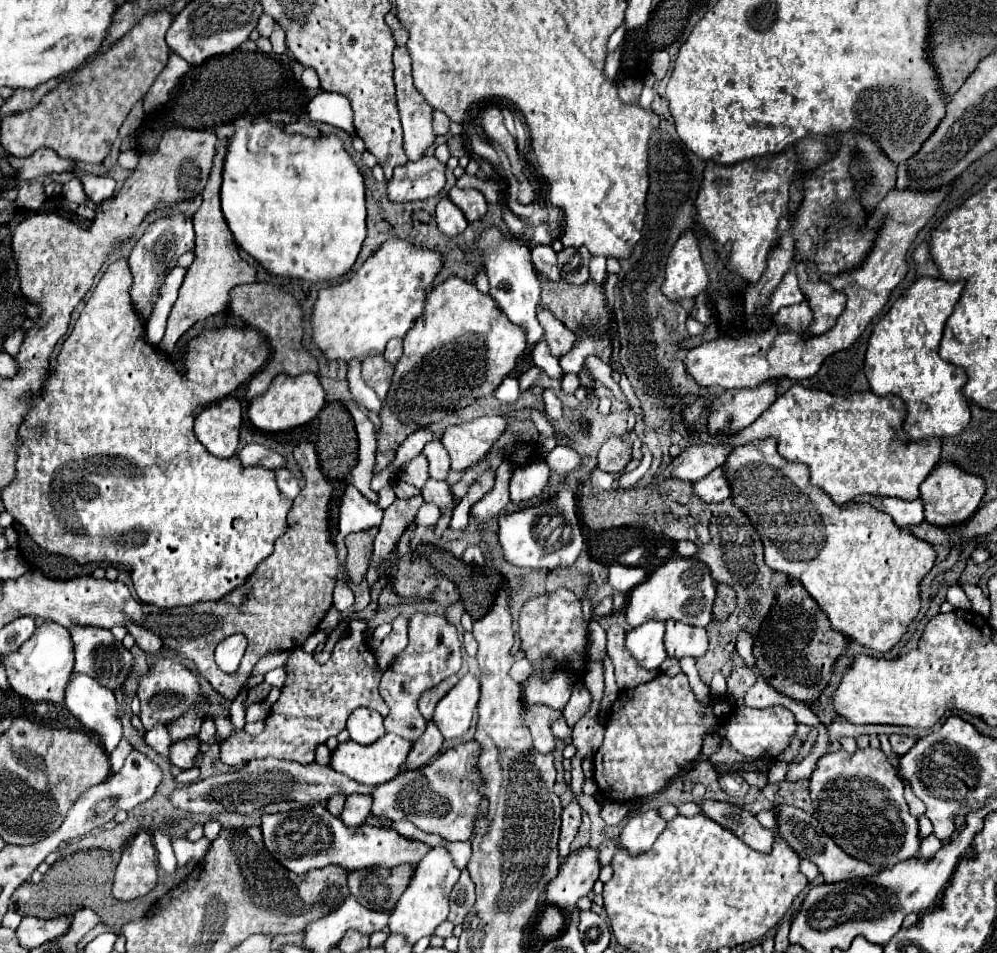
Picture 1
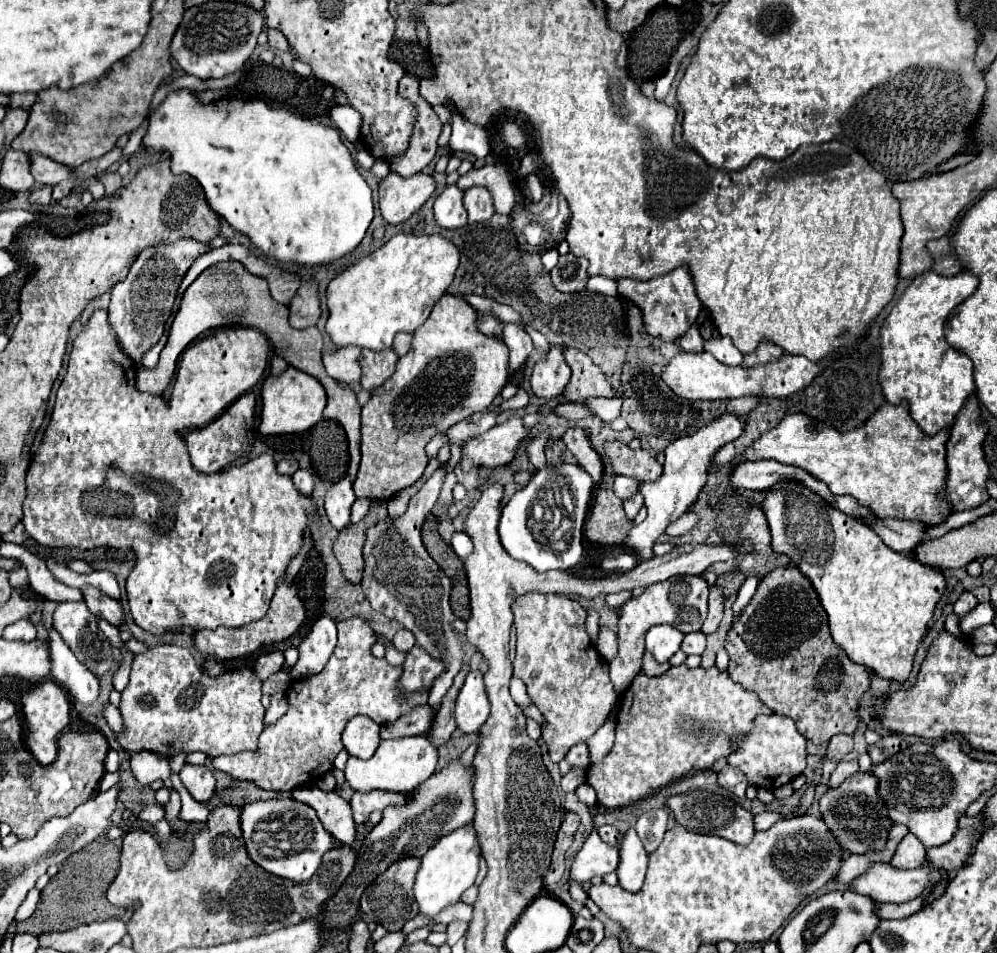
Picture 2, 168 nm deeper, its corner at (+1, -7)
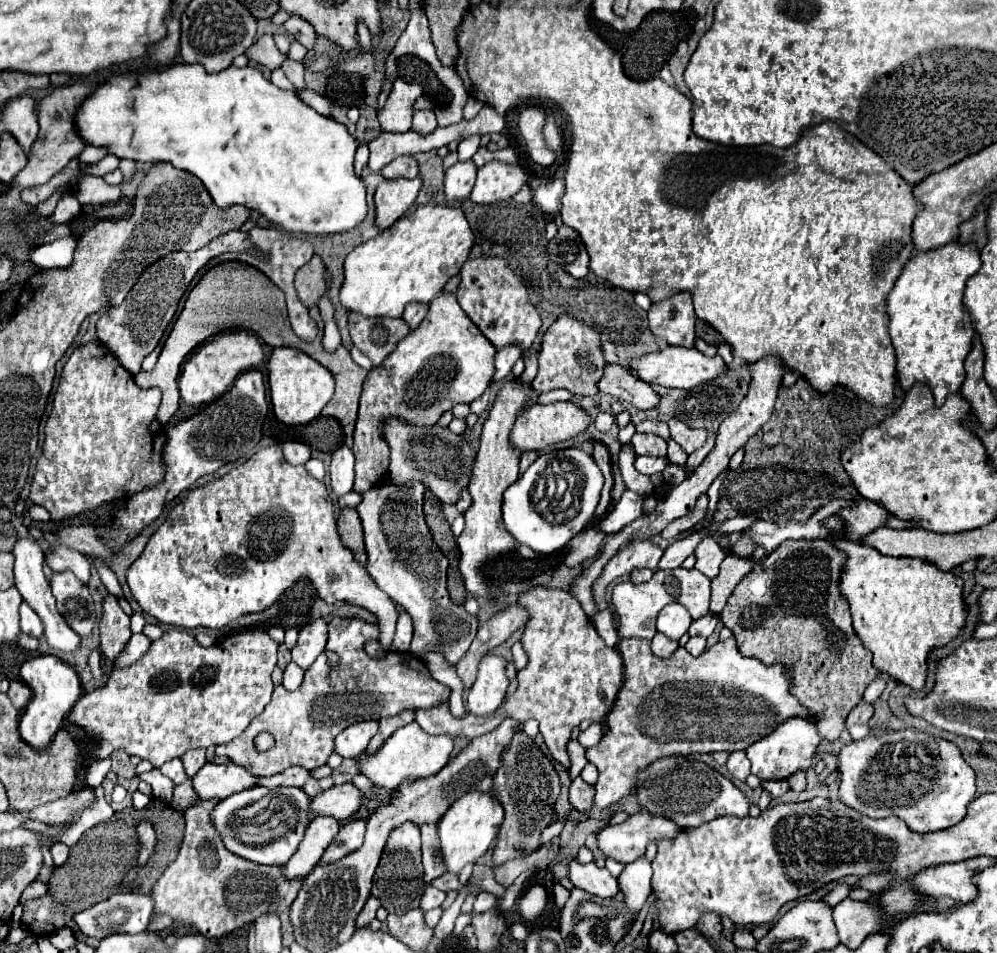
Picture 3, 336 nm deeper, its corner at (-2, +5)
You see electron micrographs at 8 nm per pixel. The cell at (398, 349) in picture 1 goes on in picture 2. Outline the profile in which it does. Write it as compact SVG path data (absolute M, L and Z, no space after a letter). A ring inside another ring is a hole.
M402 332L402 334L396 334L392 348L396 350L398 356L404 356L404 354L408 352L408 348L410 348L410 340L412 340L412 334L404 334L404 332Z

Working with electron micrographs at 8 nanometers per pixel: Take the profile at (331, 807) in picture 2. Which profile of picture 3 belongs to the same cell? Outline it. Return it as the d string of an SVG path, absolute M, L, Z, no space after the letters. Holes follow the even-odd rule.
M321 816L307 826L307 834L299 844L299 850L291 856L291 862L285 864L285 878L305 878L321 860L327 846L333 842L339 830L339 822L331 816Z

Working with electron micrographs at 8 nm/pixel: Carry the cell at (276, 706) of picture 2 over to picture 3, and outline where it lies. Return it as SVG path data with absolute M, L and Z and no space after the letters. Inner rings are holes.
M291 662L291 664L285 668L283 686L287 686L287 690L297 688L297 684L301 684L301 682L303 682L303 674L305 674L305 670L303 670L301 666L297 666L295 662Z

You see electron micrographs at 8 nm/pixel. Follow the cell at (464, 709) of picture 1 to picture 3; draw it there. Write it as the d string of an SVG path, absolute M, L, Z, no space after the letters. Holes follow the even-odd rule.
M487 654L481 660L477 680L471 686L467 696L467 710L471 714L477 714L477 716L491 714L495 708L501 706L509 686L505 668L507 668L507 660L503 656Z

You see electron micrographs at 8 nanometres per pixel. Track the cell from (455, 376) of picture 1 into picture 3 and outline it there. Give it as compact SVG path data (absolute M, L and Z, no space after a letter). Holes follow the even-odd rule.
M439 294L439 298L435 298L435 302L429 304L429 312L425 320L415 330L411 330L409 336L403 338L403 342L399 342L393 354L389 354L383 360L383 366L371 368L365 378L365 386L363 386L363 394L359 402L359 418L357 418L355 432L353 432L355 436L355 446L353 446L355 486L353 490L361 494L363 490L379 486L389 476L389 446L379 434L383 418L399 416L409 424L415 422L415 426L433 426L441 418L441 414L451 410L455 404L459 402L471 404L491 384L495 352L497 352L495 346L491 346L491 342L487 342L487 338L479 334L479 328L467 318L467 314L463 314L455 294Z

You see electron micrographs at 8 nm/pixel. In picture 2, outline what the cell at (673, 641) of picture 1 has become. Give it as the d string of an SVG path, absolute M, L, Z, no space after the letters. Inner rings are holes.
M694 632L694 634L686 634L682 644L680 644L680 650L684 654L702 654L706 648L706 636L702 632Z

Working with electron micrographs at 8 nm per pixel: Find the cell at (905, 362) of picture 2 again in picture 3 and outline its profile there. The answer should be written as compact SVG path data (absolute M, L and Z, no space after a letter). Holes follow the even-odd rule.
M951 242L911 256L887 294L889 336L897 356L899 384L903 390L909 390L915 382L929 384L937 406L943 406L945 398L957 392L965 378L963 362L971 350L975 330L963 306L963 290L979 268L981 256L973 242L967 246Z

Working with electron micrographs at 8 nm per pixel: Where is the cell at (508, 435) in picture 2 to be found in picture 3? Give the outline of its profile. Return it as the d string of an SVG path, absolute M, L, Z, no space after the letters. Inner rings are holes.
M553 402L547 406L533 404L515 420L515 426L511 432L511 444L517 446L519 450L543 450L545 446L565 442L569 438L583 434L589 424L591 424L591 416L579 404L573 404L573 402Z

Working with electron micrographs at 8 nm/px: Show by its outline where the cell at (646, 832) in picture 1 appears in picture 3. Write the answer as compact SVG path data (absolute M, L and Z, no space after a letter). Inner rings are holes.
M643 856L637 862L625 866L619 876L619 888L625 894L625 904L633 910L641 910L651 892L651 862Z

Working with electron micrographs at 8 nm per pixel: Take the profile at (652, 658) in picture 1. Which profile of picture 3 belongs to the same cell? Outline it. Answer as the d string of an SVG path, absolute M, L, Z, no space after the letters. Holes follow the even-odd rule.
M671 602L657 616L657 632L669 636L671 640L679 640L687 632L691 620L693 618L691 618L691 614L687 612L685 606Z

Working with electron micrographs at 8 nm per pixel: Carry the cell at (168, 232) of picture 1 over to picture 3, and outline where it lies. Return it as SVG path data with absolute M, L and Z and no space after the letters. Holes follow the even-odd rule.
M235 230L235 232L229 232L225 236L215 238L203 250L197 250L197 252L191 252L191 254L183 254L183 252L169 254L167 258L155 262L153 266L149 266L141 274L141 278L131 288L131 292L127 294L127 298L123 300L121 306L107 310L99 318L99 322L97 322L97 338L99 338L99 342L111 354L115 354L115 358L119 360L119 364L125 370L129 370L131 374L137 374L141 370L141 362L145 360L145 356L151 354L155 350L155 346L159 344L165 328L169 326L171 318L177 312L181 296L191 286L195 274L209 260L225 254L225 252L251 252L251 254L259 254L255 250L255 246L251 246L251 240L247 238L247 232L241 232L241 230Z

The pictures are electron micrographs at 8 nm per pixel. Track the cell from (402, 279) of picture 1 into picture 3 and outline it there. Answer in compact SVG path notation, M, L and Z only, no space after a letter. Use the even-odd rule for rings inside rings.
M441 204L419 206L347 256L345 280L339 292L341 304L363 316L389 318L401 316L409 302L429 304L445 282L459 274L461 264L469 258L471 246L471 226L461 208Z

